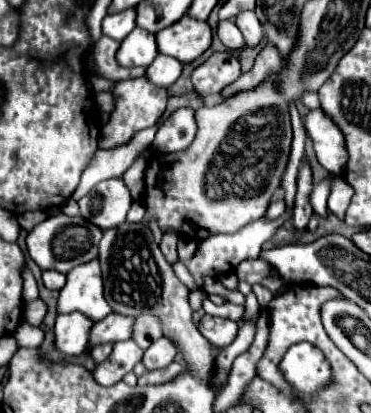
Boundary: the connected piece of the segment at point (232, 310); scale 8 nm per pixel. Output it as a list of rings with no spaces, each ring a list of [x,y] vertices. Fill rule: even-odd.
[[[203,298],[203,310],[211,316],[223,316],[223,318],[229,318],[229,320],[235,320],[235,322],[243,320],[243,316],[245,316],[245,306],[237,306],[237,304],[231,304],[231,302],[217,306],[209,298]]]

